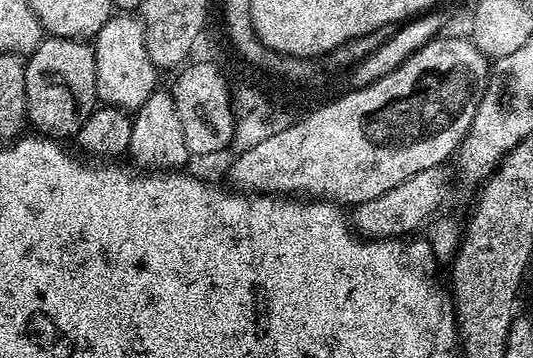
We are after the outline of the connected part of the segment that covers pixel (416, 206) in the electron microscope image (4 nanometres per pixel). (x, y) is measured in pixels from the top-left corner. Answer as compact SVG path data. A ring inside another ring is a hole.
M440 167L418 171L418 175L398 183L398 187L378 195L378 199L355 206L350 213L351 224L365 239L394 239L418 228L423 221L431 222L448 197L448 177L444 171Z

